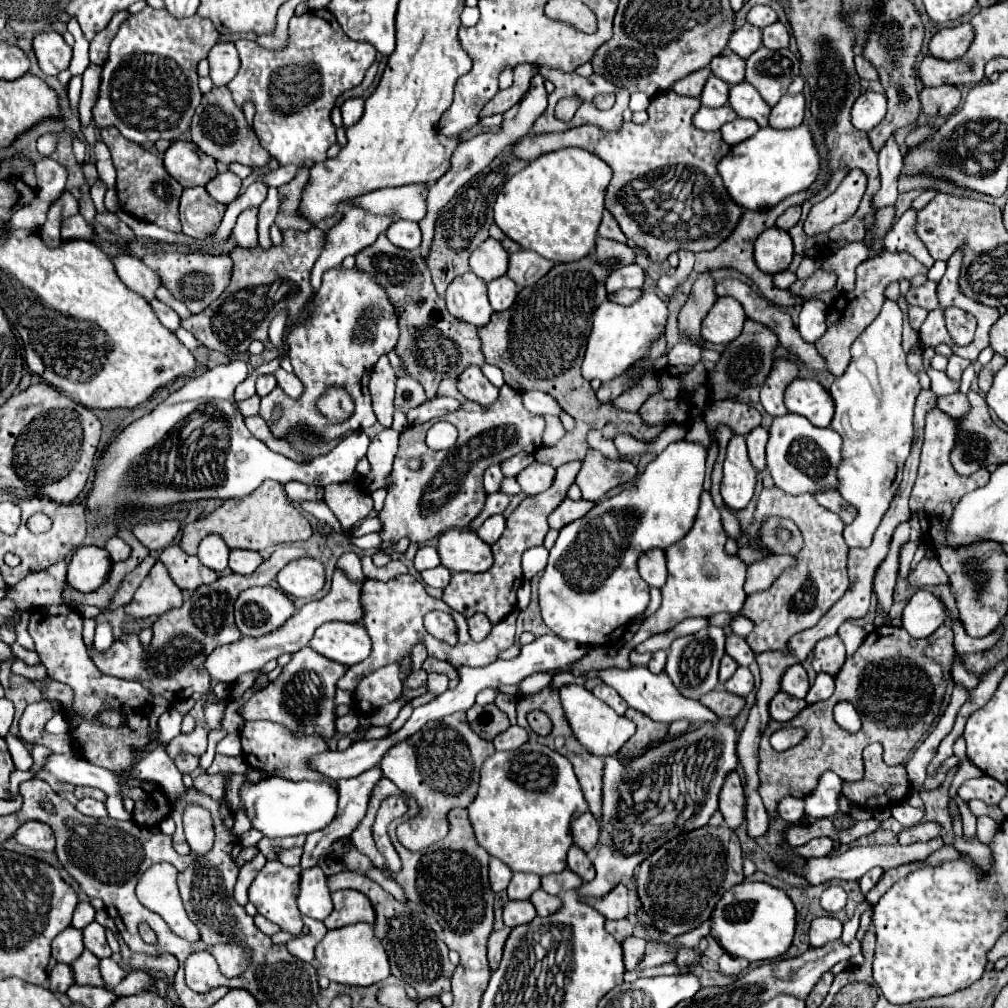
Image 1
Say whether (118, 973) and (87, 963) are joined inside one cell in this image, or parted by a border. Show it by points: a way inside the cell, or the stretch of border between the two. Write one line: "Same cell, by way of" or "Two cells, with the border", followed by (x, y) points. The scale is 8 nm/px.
Two cells, with the border (100, 960), (100, 972), (102, 978), (105, 980), (107, 987)

